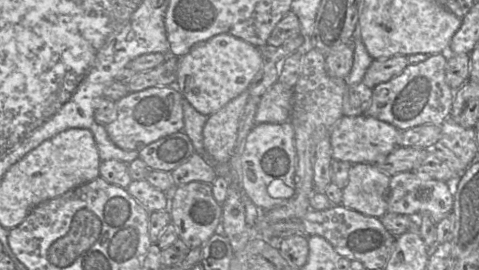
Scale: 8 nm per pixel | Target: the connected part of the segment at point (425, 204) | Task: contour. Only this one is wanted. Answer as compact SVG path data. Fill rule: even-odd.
M414 171L390 177L387 212L408 216L428 214L435 224L448 216L454 202L453 184L420 178Z

